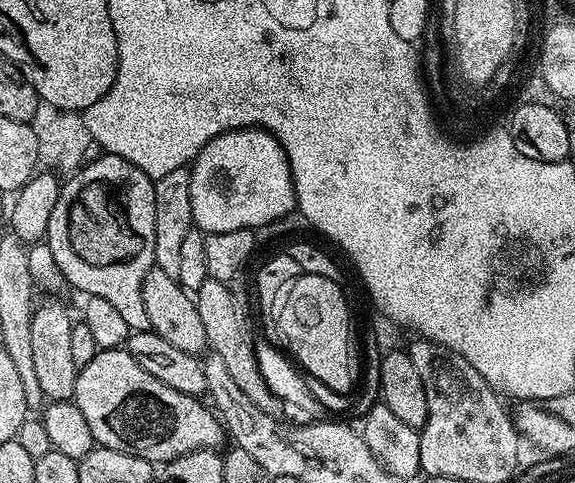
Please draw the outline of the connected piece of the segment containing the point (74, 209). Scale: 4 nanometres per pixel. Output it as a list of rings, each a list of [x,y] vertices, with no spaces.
[[[108,154],[98,155],[98,160],[90,159],[80,170],[74,171],[69,181],[60,185],[58,201],[55,202],[55,208],[51,212],[49,229],[47,233],[47,243],[54,255],[56,271],[61,276],[65,275],[65,280],[73,288],[85,292],[89,296],[98,296],[104,298],[106,302],[111,302],[111,306],[115,306],[115,310],[119,310],[120,316],[127,321],[127,326],[135,332],[150,331],[149,319],[147,318],[147,310],[143,310],[143,290],[141,284],[145,281],[145,275],[150,268],[154,267],[153,259],[155,258],[155,190],[153,189],[154,180],[147,174],[143,174],[143,170],[136,168],[131,162],[127,162],[118,156]]]

